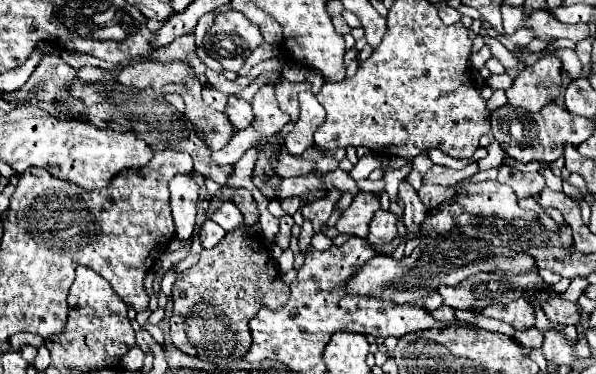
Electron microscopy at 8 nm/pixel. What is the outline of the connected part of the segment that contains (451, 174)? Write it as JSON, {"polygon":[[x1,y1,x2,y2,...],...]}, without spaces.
{"polygon":[[471,163,469,167,465,167,463,171,455,171,449,167,441,167,441,165,433,165,427,175,423,177,423,183,431,183,431,185,443,185,443,187,453,187,469,177,473,177,479,171,477,163]]}

